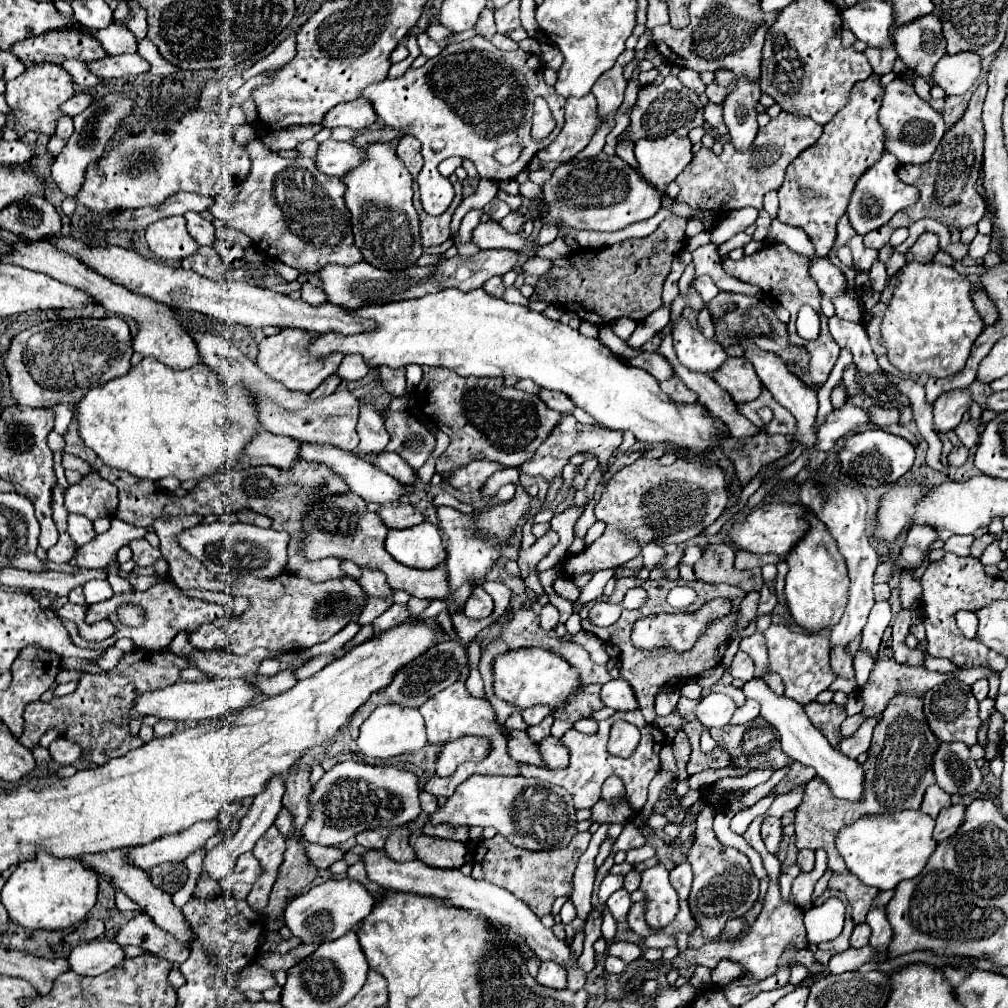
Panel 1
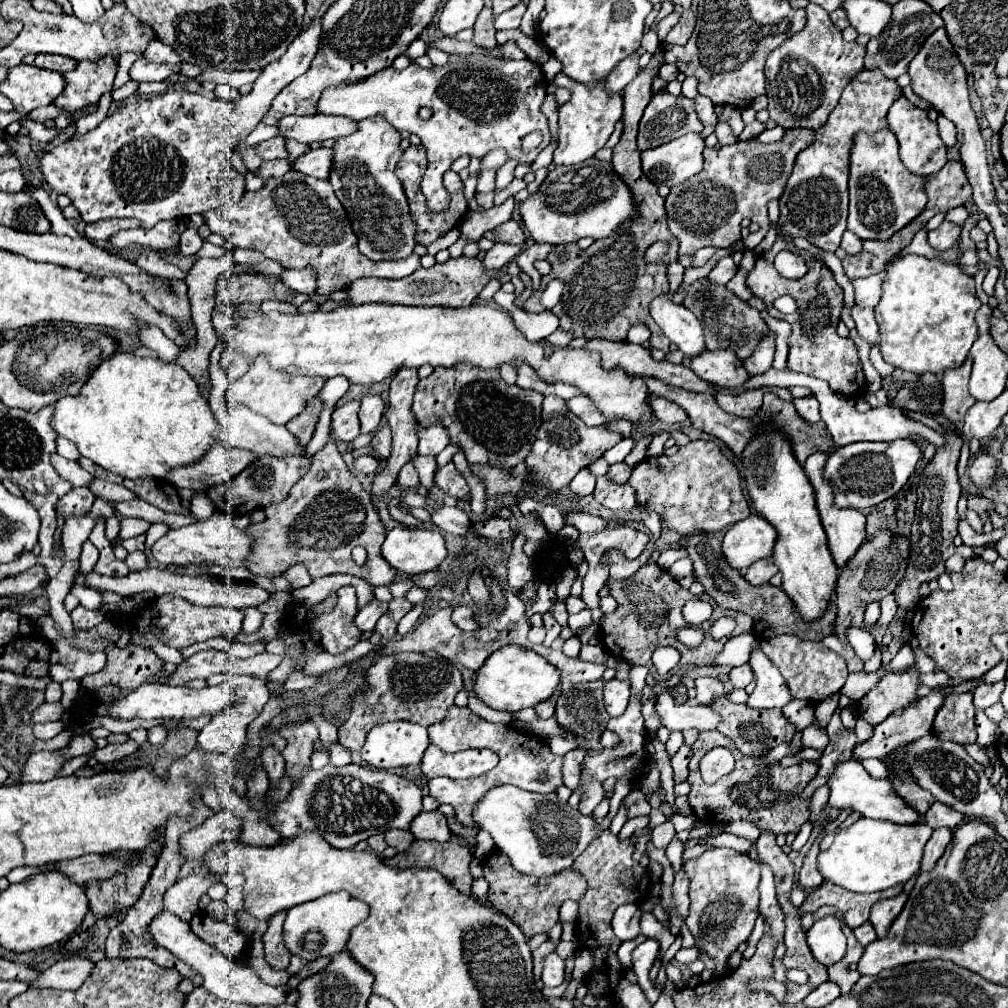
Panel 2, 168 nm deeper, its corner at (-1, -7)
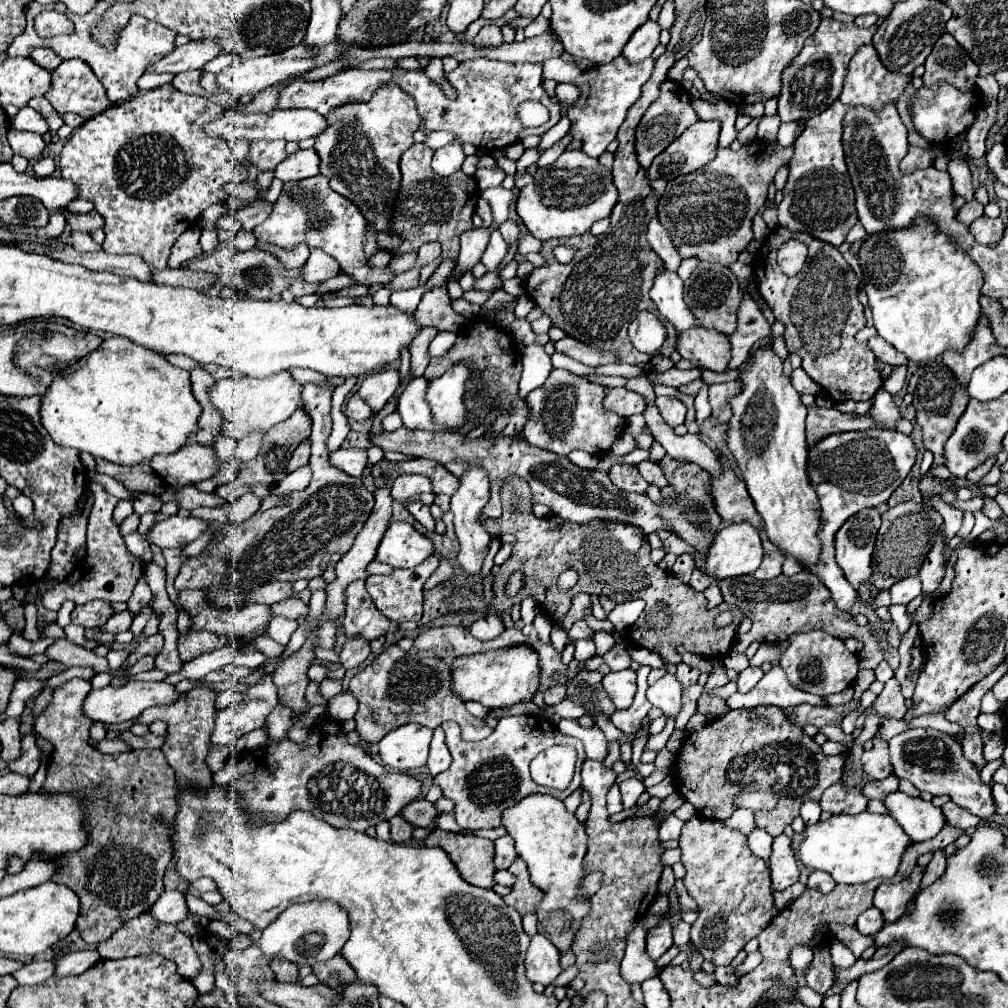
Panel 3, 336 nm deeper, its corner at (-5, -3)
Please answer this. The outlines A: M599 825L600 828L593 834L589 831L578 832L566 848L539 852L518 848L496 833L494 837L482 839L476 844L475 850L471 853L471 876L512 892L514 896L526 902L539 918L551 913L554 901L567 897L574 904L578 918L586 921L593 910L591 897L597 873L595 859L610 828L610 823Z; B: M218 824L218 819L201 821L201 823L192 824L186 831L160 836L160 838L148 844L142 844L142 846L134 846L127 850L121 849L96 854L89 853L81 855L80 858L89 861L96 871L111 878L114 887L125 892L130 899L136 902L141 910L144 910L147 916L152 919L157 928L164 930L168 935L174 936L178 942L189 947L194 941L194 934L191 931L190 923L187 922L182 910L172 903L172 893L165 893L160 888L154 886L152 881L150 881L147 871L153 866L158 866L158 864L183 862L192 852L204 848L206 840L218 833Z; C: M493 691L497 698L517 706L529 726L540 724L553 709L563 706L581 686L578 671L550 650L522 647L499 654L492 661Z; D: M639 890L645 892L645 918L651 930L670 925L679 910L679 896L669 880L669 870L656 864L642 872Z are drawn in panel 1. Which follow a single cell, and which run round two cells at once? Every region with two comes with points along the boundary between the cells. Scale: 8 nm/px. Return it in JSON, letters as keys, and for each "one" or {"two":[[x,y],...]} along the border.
{"A":{"two":[[592,834],[586,849],[578,858],[572,879],[572,892],[568,898]]},"B":{"two":[[126,850],[126,857],[133,864],[146,871]]},"C":{"two":[[553,708],[541,703],[525,707],[520,711]]},"D":"one"}

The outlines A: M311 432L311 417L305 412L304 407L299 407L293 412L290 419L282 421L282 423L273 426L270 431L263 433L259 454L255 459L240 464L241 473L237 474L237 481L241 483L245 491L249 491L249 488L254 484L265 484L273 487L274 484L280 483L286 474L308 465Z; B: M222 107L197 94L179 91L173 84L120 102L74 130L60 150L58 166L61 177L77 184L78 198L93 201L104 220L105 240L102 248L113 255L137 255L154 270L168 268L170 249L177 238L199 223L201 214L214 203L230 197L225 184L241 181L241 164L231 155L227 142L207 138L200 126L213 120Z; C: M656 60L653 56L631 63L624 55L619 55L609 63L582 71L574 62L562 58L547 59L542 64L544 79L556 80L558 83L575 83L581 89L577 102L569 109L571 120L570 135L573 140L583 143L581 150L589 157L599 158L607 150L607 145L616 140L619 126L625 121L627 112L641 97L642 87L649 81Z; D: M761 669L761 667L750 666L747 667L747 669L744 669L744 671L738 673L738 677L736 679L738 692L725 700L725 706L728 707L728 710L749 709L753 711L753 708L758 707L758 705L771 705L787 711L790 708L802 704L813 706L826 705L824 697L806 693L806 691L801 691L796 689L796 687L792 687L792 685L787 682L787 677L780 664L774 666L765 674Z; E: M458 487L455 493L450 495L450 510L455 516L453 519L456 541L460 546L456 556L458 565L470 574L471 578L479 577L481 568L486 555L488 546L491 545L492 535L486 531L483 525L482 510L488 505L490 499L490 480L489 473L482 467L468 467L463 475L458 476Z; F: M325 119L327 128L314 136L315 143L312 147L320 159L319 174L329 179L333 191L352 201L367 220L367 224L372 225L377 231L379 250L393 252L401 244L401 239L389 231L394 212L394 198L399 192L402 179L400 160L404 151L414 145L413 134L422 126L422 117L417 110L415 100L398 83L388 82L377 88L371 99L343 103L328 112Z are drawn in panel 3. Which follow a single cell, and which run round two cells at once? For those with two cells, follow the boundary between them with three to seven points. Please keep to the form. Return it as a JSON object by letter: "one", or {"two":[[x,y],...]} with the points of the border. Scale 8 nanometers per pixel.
{"A":{"two":[[308,439],[303,441],[293,451],[285,467],[286,473]]},"B":"one","C":"one","D":{"two":[[763,673],[752,688],[746,692],[737,693]]},"E":"one","F":"one"}

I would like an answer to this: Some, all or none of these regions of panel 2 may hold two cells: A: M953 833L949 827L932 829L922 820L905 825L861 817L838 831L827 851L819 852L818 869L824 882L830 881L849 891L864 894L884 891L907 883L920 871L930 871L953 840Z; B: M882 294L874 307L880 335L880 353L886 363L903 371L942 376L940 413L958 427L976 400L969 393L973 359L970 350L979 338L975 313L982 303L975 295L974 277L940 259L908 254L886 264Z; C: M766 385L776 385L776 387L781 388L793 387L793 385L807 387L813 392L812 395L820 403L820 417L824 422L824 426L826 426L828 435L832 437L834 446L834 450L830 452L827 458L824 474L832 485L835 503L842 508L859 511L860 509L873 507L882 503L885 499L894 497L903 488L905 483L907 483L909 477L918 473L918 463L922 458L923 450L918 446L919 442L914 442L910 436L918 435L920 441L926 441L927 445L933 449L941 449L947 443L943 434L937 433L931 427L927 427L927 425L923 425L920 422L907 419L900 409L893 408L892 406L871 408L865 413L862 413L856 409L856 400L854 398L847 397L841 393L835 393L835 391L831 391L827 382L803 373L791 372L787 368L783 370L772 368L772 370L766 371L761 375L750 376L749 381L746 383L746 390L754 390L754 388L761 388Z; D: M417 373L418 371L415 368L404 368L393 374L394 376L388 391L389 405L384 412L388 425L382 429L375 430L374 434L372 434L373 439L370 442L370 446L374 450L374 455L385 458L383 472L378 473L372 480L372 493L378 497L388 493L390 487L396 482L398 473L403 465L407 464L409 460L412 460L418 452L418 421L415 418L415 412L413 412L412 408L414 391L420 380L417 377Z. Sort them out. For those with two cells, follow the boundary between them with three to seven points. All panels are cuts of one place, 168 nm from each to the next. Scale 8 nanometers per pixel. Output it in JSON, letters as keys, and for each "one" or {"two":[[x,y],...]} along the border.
{"A":{"two":[[934,829],[924,844],[920,870]]},"B":{"two":[[969,356],[959,366],[950,368],[941,375]]},"C":{"two":[[909,438],[900,437],[887,441],[856,441],[834,450]]},"D":{"two":[[387,425],[391,432],[391,450],[390,454],[384,457]]}}

